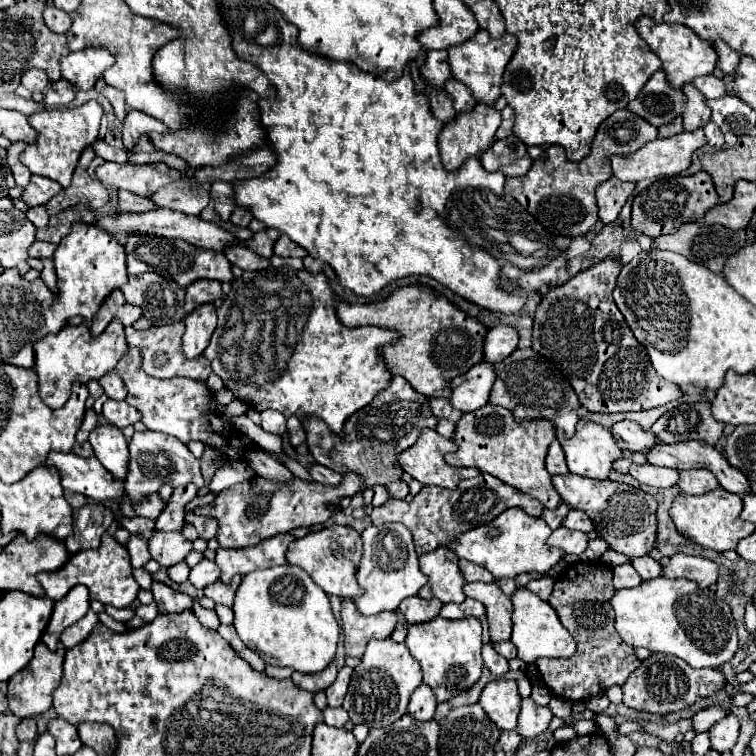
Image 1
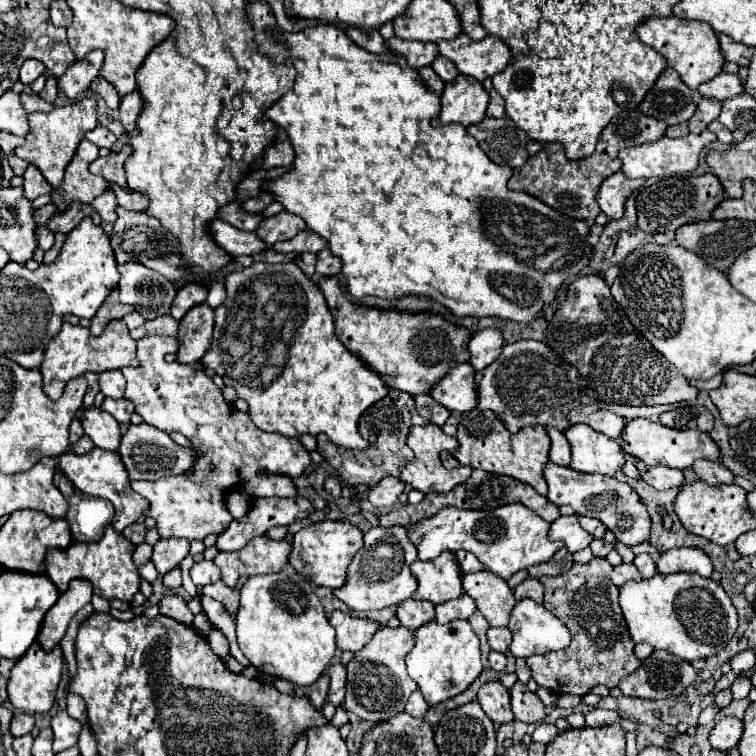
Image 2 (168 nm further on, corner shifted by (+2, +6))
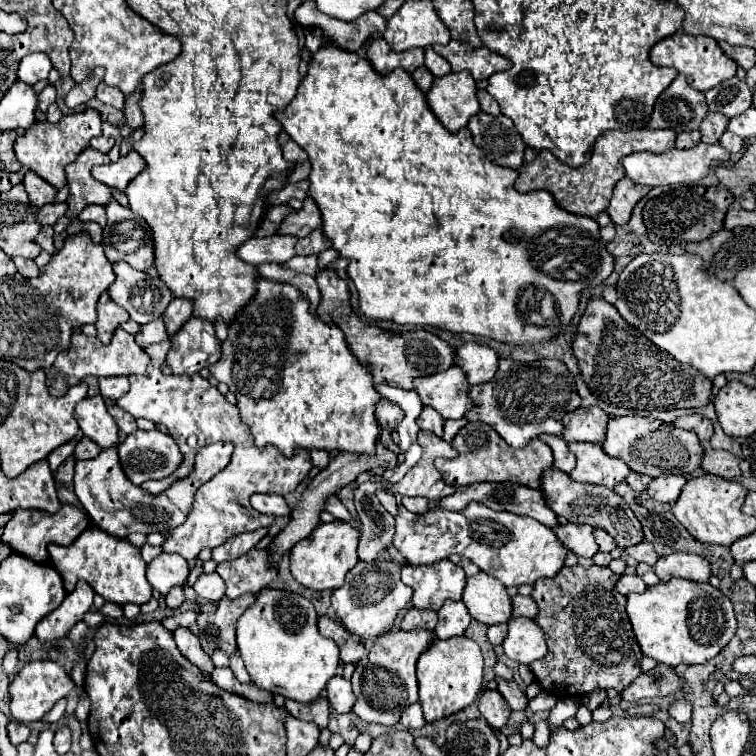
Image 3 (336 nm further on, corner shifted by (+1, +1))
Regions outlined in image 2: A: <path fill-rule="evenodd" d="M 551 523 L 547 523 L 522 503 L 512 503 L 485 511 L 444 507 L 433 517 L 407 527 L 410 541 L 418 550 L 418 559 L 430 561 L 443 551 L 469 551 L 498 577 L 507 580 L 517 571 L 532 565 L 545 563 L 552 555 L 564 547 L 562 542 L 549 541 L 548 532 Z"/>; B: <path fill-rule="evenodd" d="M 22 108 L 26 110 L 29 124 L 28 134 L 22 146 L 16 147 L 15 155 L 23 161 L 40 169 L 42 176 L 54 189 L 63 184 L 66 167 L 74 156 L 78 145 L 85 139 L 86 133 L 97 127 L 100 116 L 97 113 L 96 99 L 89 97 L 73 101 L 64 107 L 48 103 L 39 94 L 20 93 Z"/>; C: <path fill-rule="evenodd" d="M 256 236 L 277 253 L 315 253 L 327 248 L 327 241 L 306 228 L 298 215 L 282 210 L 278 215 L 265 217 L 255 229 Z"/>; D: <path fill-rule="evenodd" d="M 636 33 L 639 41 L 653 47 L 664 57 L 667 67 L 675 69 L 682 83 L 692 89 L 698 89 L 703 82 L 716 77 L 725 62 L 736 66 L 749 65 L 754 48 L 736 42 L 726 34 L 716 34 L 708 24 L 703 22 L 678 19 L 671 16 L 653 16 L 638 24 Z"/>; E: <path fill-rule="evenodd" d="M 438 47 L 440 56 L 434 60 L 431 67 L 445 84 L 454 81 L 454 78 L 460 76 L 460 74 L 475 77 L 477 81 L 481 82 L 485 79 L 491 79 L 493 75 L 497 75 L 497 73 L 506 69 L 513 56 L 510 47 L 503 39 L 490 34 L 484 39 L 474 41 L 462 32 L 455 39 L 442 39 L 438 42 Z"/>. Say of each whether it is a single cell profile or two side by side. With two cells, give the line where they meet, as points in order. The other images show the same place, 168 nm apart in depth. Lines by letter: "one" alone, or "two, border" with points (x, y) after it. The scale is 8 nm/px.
A: one
B: two, border (54, 108), (49, 111), (35, 111), (27, 114)
C: two, border (305, 228), (287, 239), (277, 240), (270, 247)
D: two, border (717, 34), (719, 49), (725, 61)
E: two, border (440, 56), (445, 56), (460, 73)

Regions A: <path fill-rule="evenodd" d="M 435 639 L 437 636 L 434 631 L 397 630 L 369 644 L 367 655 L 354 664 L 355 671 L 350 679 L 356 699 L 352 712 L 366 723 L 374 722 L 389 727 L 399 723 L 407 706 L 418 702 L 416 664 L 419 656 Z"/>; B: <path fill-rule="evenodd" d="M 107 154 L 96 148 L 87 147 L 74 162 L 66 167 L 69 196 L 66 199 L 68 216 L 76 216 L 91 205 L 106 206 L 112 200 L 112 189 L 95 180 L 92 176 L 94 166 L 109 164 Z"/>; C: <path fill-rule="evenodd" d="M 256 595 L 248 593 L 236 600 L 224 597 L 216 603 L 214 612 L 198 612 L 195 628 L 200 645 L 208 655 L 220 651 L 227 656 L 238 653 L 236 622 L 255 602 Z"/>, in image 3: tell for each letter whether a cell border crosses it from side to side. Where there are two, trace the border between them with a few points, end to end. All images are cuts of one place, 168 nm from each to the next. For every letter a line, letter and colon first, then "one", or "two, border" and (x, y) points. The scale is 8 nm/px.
A: one
B: one
C: one

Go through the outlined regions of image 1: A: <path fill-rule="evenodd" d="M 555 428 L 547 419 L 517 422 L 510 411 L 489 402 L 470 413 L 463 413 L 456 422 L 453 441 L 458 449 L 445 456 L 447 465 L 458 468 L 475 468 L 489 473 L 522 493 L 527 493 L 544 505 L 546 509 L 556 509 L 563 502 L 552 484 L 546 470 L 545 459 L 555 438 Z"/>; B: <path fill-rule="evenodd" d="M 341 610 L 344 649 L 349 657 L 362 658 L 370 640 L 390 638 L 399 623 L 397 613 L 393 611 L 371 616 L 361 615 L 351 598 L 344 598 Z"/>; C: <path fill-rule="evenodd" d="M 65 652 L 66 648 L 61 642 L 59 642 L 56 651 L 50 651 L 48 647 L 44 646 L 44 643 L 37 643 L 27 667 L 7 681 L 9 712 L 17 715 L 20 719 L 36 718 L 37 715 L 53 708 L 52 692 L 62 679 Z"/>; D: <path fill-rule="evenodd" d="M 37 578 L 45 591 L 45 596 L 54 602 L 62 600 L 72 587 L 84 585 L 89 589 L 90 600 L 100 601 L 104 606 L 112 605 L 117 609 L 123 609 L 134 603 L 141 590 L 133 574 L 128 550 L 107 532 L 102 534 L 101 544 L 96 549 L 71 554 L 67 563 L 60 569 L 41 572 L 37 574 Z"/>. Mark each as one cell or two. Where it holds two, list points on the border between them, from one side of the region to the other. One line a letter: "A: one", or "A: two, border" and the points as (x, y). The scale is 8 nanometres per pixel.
A: one
B: one
C: one
D: one

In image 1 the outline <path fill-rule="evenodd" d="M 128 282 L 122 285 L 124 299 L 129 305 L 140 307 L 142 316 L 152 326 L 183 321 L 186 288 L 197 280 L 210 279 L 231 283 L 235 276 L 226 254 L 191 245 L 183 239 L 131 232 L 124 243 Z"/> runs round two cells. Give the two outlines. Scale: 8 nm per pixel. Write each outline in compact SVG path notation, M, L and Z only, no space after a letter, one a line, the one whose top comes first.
M131 232L126 237L124 249L126 252L126 269L129 275L156 272L156 274L178 283L185 290L190 284L200 279L227 281L228 283L235 281L235 276L231 271L231 263L226 258L226 254L191 245L183 239Z
M144 272L129 275L128 282L121 287L124 299L129 305L140 307L142 316L152 322L152 326L162 326L183 321L187 313L184 312L186 290L176 282L165 278L156 272Z

